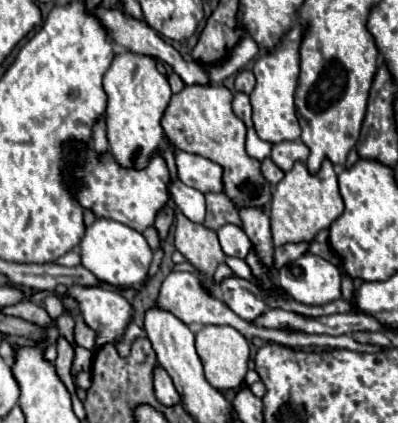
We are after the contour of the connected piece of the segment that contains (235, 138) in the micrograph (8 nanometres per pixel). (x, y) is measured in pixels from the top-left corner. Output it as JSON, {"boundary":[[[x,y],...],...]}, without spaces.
{"boundary":[[[186,85],[180,93],[172,95],[170,105],[166,107],[166,113],[162,117],[162,127],[174,147],[186,149],[188,153],[194,155],[202,155],[224,167],[224,193],[234,201],[236,207],[252,207],[252,205],[268,207],[272,201],[272,187],[260,173],[260,161],[252,159],[244,149],[246,125],[232,111],[232,97],[234,97],[232,91],[226,89],[224,85]]]}

